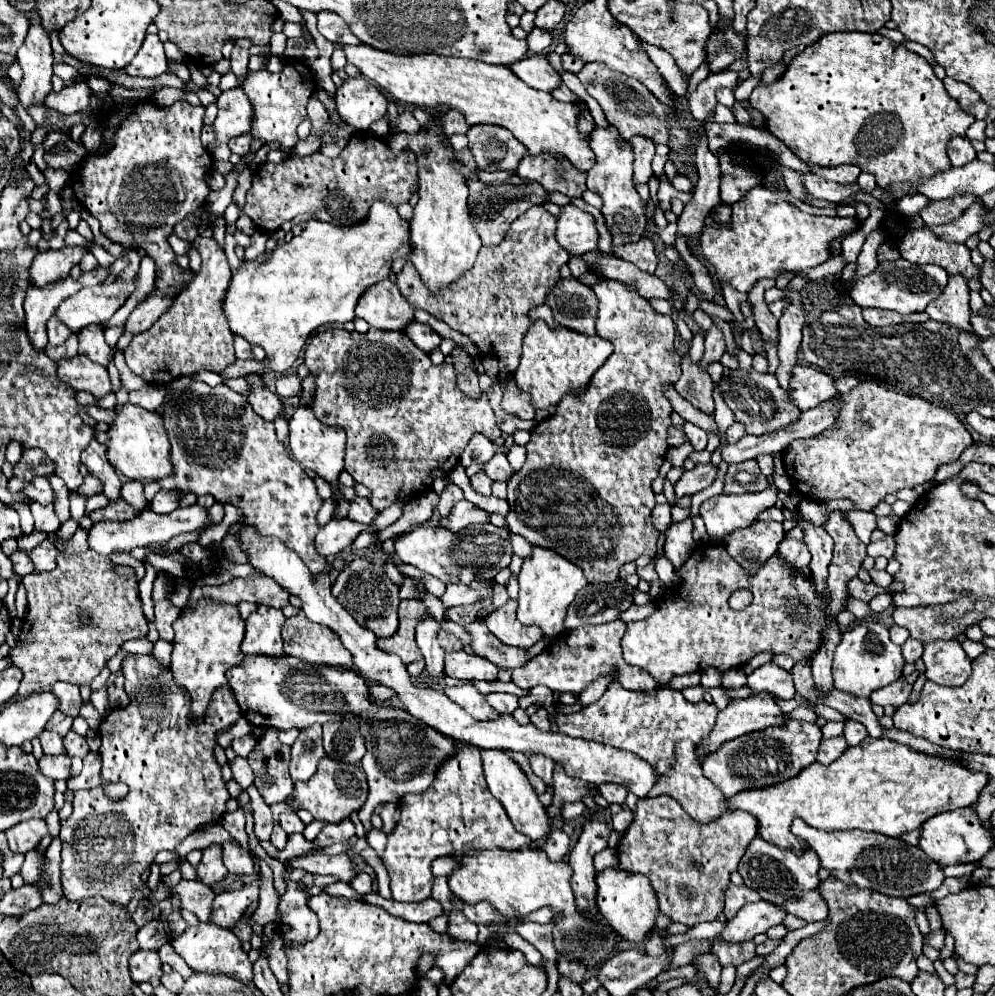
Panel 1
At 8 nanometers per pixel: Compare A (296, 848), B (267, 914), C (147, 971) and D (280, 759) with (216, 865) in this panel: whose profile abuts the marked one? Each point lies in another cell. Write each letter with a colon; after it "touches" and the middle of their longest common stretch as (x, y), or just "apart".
A: apart
B: apart
C: apart
D: apart

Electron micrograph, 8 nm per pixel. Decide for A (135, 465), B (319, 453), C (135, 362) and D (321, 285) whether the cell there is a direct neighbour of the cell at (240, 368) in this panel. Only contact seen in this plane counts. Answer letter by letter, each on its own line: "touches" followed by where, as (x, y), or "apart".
A: apart
B: apart
C: touches (227, 366)
D: touches (267, 364)

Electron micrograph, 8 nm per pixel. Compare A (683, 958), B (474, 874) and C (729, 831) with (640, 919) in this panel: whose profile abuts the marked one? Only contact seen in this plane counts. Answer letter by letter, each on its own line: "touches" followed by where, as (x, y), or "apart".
A: apart
B: touches (613, 927)
C: touches (649, 883)

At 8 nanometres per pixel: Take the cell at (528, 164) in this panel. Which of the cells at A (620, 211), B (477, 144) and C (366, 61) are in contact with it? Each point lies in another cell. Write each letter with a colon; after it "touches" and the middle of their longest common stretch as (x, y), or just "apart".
A: touches (585, 180)
B: touches (520, 161)
C: touches (559, 158)

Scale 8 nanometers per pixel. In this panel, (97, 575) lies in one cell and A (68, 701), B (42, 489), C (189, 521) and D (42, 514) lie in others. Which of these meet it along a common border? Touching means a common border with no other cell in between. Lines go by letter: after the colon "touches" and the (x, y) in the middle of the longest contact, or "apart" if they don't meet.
A: touches (64, 682)
B: apart
C: touches (99, 553)
D: apart

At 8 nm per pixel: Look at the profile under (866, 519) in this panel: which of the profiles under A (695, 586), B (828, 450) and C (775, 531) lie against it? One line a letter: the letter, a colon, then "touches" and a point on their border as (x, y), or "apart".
A: touches (853, 529)
B: touches (864, 511)
C: apart

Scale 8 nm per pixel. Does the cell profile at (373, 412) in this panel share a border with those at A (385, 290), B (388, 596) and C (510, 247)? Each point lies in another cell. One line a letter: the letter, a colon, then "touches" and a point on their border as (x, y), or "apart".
A: touches (385, 330)
B: apart
C: touches (494, 413)

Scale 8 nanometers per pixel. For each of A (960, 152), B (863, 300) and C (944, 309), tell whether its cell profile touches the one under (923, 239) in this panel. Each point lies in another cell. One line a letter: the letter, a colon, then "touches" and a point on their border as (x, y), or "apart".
A: apart
B: touches (925, 264)
C: touches (959, 273)

